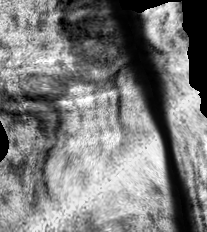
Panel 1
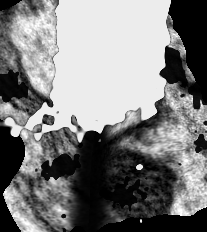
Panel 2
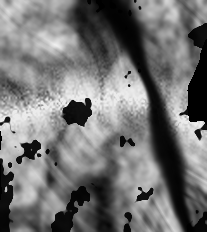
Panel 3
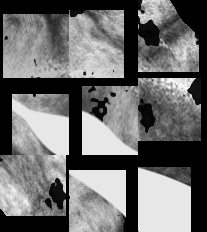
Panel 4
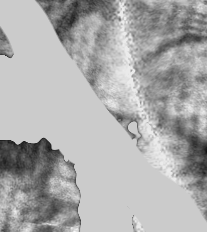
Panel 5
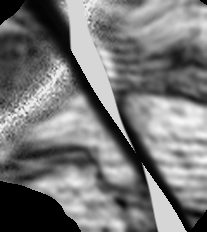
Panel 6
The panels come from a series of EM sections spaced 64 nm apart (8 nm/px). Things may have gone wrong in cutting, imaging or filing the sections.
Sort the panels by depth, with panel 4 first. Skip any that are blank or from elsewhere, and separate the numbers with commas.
4, 5, 1, 6, 3, 2

